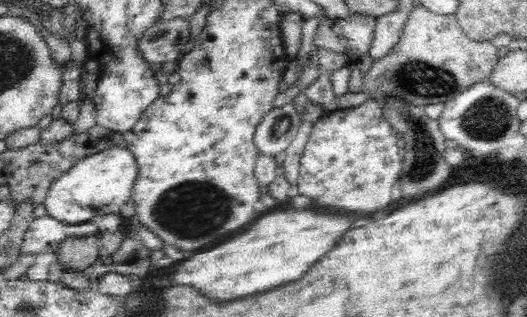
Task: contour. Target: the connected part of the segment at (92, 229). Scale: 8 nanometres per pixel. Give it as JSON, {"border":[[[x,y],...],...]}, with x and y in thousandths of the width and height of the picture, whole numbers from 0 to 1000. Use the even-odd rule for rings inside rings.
{"border":[[[91,678],[66,688],[55,710],[40,767],[40,798],[104,795],[110,773],[131,748],[161,748],[173,735],[190,735],[184,703],[173,694],[161,703],[112,703]]]}

